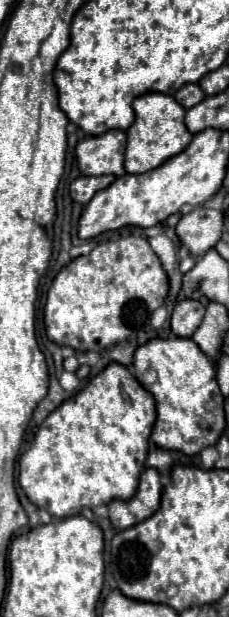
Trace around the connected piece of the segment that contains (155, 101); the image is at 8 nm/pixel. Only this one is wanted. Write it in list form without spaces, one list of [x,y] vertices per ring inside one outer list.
[[[158,92],[144,94],[134,100],[134,114],[136,114],[136,120],[126,130],[128,146],[126,146],[124,166],[126,166],[128,174],[144,174],[148,170],[158,168],[172,156],[180,154],[192,140],[192,134],[188,132],[188,128],[184,124],[186,110],[172,96],[158,94]]]

